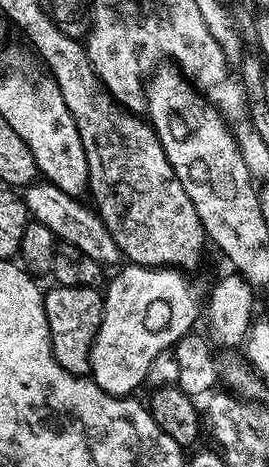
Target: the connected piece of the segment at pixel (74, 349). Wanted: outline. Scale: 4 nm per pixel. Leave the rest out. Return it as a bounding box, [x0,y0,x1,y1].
[42,284,103,374]

